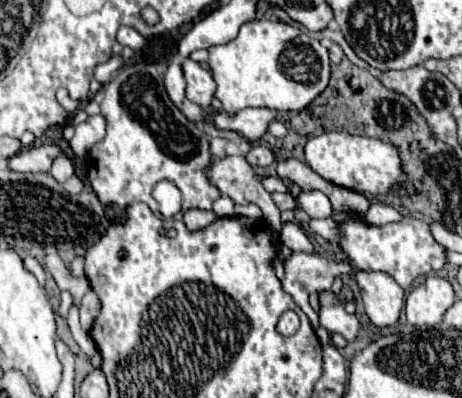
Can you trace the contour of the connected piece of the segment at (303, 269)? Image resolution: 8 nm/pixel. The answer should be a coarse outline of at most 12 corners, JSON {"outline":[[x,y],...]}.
{"outline":[[278,243],[284,261],[282,289],[307,315],[308,295],[331,291],[338,275],[350,275],[346,261],[292,251]]}

